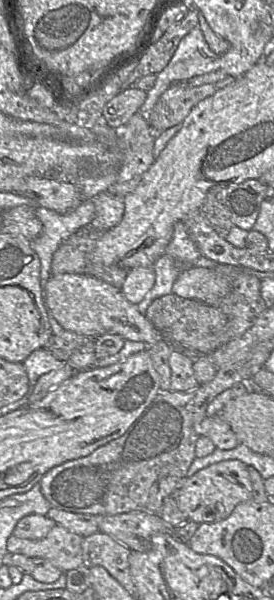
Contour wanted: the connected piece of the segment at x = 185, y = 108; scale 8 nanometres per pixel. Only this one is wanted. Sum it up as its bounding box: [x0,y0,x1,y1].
[146,76,234,133]

